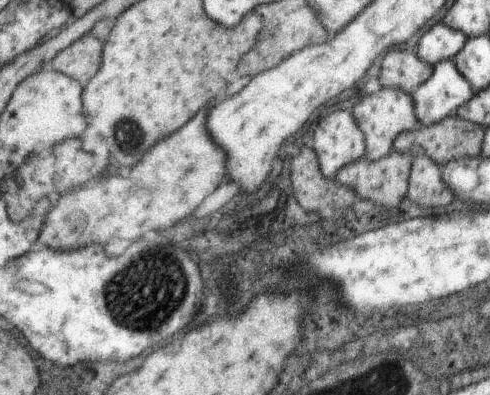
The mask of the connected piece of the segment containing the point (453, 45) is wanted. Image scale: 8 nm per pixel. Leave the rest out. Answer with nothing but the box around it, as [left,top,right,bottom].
[415,22,467,68]

